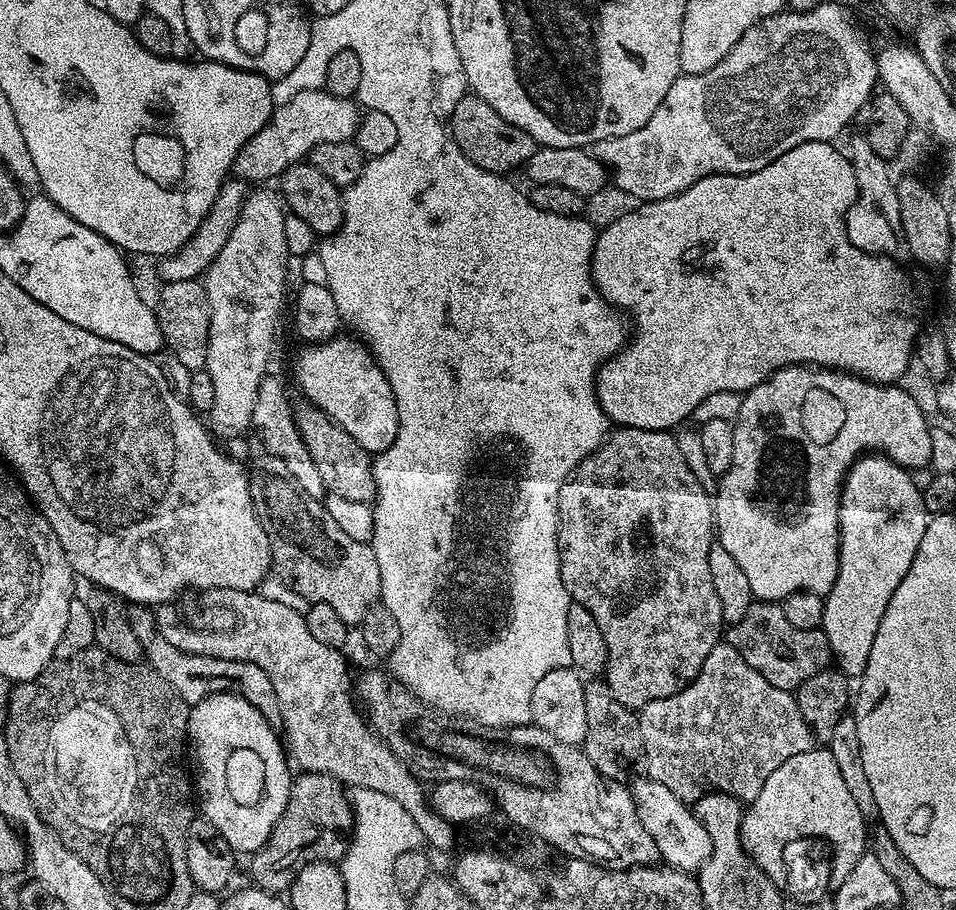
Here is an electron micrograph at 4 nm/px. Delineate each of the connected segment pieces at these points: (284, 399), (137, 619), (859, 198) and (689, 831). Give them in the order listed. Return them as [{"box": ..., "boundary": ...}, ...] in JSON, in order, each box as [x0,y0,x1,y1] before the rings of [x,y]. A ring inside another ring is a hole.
[{"box":[251,374,326,501],"boundary":[[[275,374],[265,376],[258,386],[258,398],[254,401],[251,431],[256,432],[262,443],[268,444],[266,450],[269,455],[282,458],[282,462],[286,462],[286,468],[290,470],[294,482],[298,482],[298,486],[302,486],[302,490],[306,490],[310,498],[323,501],[326,496],[324,483],[310,458],[310,450],[306,450],[306,442],[302,442],[302,434],[298,434],[298,426],[292,413],[293,407],[293,401],[288,401],[288,392],[284,389],[283,382]]]},{"box":[128,606,280,724],"boundary":[[[132,606],[128,608],[128,618],[134,626],[134,634],[138,634],[138,642],[142,642],[146,663],[149,664],[182,699],[189,704],[197,704],[219,692],[232,692],[236,696],[246,698],[258,714],[267,718],[269,724],[280,724],[280,707],[278,706],[278,694],[274,694],[274,685],[270,678],[266,678],[266,670],[262,666],[254,666],[245,660],[223,660],[222,658],[210,658],[209,656],[195,656],[186,650],[178,650],[176,646],[170,646],[163,636],[156,631],[156,617],[153,609],[148,606]]]},{"box":[844,138,906,258],"boundary":[[[864,138],[853,142],[850,159],[856,179],[856,201],[850,206],[844,219],[846,234],[858,250],[900,258],[900,255],[905,255],[906,245],[904,234],[900,230],[900,203],[896,193],[896,180],[888,169],[889,161],[874,154],[874,150]]]},{"box":[630,778,712,873],"boundary":[[[641,778],[631,781],[630,787],[638,818],[642,826],[646,826],[646,834],[654,838],[660,851],[660,860],[678,872],[699,873],[703,864],[712,857],[712,839],[706,834],[706,828],[697,819],[693,809],[673,792],[666,790],[662,782]]]}]

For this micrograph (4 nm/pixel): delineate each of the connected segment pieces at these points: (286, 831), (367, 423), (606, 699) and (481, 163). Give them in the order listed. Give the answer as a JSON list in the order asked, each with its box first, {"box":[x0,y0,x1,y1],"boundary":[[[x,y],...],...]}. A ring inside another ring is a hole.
[{"box":[250,771,352,893],"boundary":[[[301,771],[299,775],[292,781],[289,800],[269,840],[250,856],[251,883],[267,892],[287,893],[296,873],[307,864],[343,860],[352,838],[352,802],[345,785],[321,772]]]},{"box":[296,335,398,454],"boundary":[[[344,335],[301,347],[296,356],[296,380],[304,391],[301,392],[303,399],[315,404],[335,424],[340,424],[358,446],[370,454],[379,454],[391,446],[398,434],[394,394],[367,344]]]},{"box":[582,678,644,781],"boundary":[[[592,678],[585,683],[586,696],[586,738],[582,750],[590,762],[608,780],[623,781],[631,764],[639,765],[644,759],[640,721],[633,709],[622,706],[614,698],[607,682],[600,678]]]},{"box":[450,94,538,174],"boundary":[[[474,94],[464,95],[458,106],[454,106],[450,135],[458,150],[462,150],[462,154],[466,154],[466,158],[470,158],[474,166],[501,174],[512,174],[508,172],[514,171],[515,168],[523,169],[538,147],[536,140],[530,138],[530,134],[518,130],[518,126],[510,126],[510,122],[506,122],[506,118],[498,114],[498,110],[493,110],[487,102],[482,102],[482,98]]]}]

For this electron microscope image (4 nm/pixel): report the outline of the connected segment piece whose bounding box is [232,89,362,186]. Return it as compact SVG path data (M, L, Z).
M306 90L297 94L285 105L273 107L272 116L240 148L240 153L232 163L232 172L235 179L247 182L252 186L260 186L263 180L275 181L291 166L299 164L322 142L342 142L352 140L356 129L360 126L362 112L355 99L334 97L325 90Z

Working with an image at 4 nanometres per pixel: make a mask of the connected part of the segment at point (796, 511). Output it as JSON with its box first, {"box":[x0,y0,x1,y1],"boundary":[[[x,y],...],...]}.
{"box":[714,364,931,602],"boundary":[[[792,364],[788,368],[773,372],[770,378],[766,378],[758,386],[754,386],[748,392],[743,393],[741,410],[739,410],[734,421],[734,462],[730,462],[730,470],[726,470],[726,474],[719,477],[718,487],[714,493],[714,536],[718,543],[733,556],[734,562],[738,562],[738,566],[742,566],[742,574],[746,574],[746,578],[750,582],[750,590],[752,591],[753,597],[760,602],[783,602],[786,597],[795,592],[813,592],[822,597],[827,596],[828,591],[832,589],[834,582],[838,578],[838,566],[840,565],[840,490],[844,486],[844,477],[848,475],[848,469],[851,468],[861,456],[871,453],[873,450],[891,458],[895,464],[901,464],[902,467],[906,469],[927,469],[931,462],[930,432],[930,421],[928,422],[927,418],[924,417],[924,412],[920,409],[919,402],[916,401],[910,393],[903,392],[903,390],[900,389],[900,386],[893,386],[891,384],[871,384],[870,381],[862,380],[859,376],[853,376],[847,372],[817,370],[811,366]]]}

